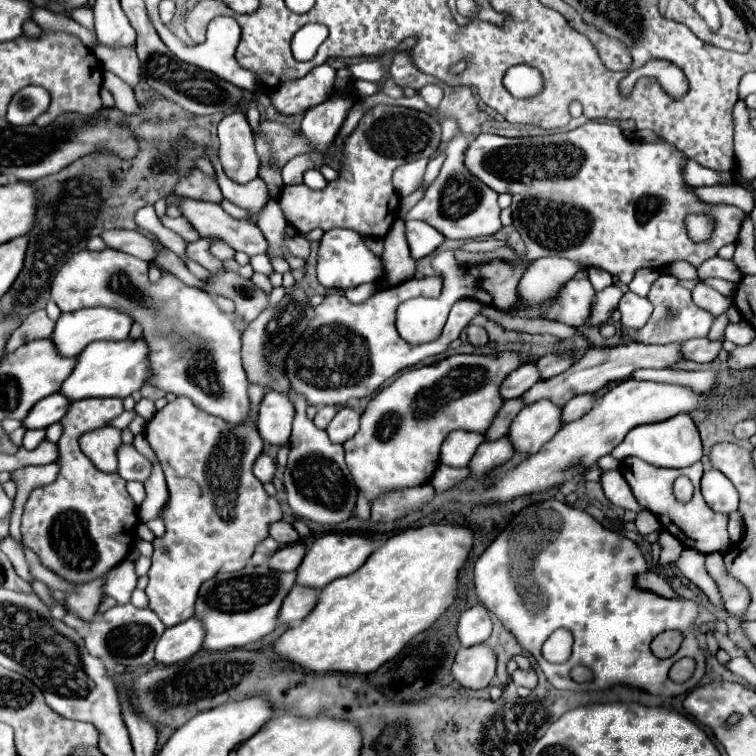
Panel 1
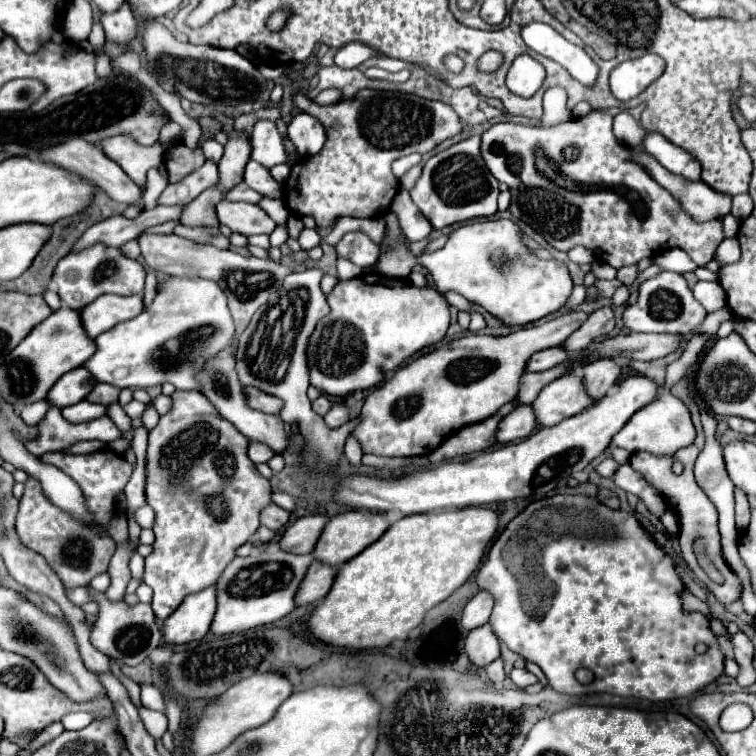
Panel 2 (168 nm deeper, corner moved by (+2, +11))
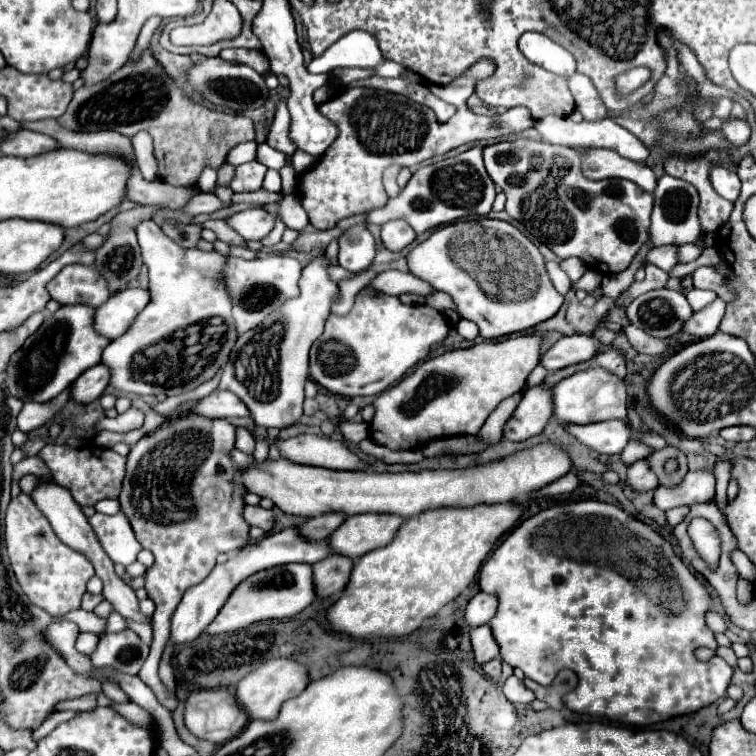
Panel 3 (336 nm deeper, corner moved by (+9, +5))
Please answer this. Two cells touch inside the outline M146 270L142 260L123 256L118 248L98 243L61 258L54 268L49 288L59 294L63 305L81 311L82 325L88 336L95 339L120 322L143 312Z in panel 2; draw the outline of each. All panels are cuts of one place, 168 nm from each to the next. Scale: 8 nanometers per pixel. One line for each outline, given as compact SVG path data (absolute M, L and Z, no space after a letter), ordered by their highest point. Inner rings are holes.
M98 243L94 247L77 253L68 253L61 258L54 268L49 288L59 294L63 305L81 311L102 294L132 296L143 293L146 270L142 260L123 256L118 248Z
M143 293L132 296L102 294L81 310L82 325L90 338L97 338L120 322L141 314L145 308Z

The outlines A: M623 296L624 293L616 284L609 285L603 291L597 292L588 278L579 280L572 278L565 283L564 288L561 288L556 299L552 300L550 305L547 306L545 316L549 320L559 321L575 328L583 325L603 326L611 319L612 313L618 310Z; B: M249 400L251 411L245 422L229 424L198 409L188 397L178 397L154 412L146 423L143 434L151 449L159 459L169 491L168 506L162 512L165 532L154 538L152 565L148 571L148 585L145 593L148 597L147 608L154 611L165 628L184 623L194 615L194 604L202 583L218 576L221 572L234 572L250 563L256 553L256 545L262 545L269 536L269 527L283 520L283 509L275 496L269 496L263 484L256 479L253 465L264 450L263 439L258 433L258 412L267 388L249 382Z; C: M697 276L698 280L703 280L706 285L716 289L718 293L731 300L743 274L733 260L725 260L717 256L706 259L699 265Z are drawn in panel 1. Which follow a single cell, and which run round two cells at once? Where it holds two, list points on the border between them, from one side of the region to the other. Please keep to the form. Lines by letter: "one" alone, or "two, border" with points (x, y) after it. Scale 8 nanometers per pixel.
A: two, border (597, 292), (592, 300), (587, 320), (588, 324)
B: one
C: two, border (703, 280), (710, 276), (717, 276), (736, 284)

